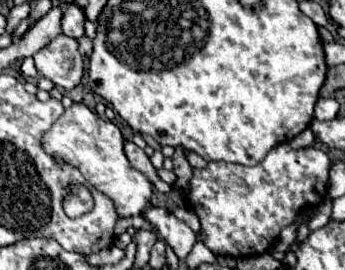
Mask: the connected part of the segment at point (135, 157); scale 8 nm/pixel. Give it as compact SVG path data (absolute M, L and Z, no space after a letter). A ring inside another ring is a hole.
M127 140L127 142L125 142L125 156L129 158L131 166L133 166L133 168L137 168L141 174L145 174L145 176L149 178L149 182L151 182L157 190L161 190L161 192L171 192L171 186L169 186L169 184L165 184L163 180L159 180L157 170L153 168L151 160L147 158L147 154L145 154L141 148L137 148L131 140Z

